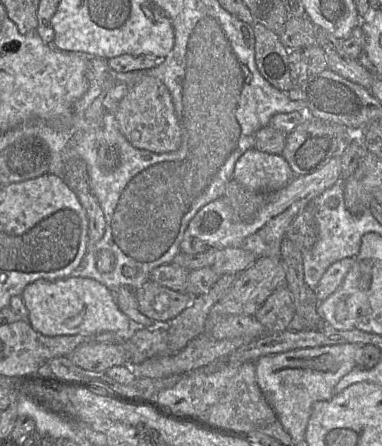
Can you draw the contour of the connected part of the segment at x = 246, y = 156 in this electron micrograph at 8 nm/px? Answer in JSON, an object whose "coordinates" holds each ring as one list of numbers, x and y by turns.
{"coordinates":[[246,150,236,161,233,179,252,191,274,192,286,185,294,174,281,154]]}

